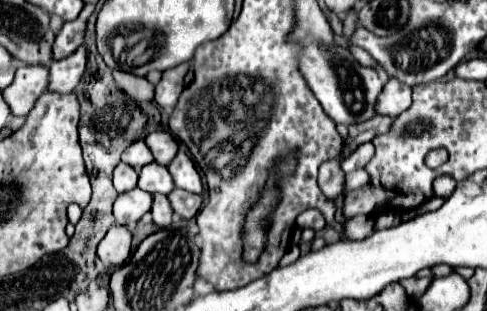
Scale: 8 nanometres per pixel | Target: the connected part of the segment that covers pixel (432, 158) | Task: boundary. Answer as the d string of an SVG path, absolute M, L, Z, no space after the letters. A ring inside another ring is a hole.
M433 149L433 151L427 155L425 163L427 163L427 167L437 169L439 165L443 165L443 163L447 161L447 157L449 157L449 153L447 153L445 149Z

